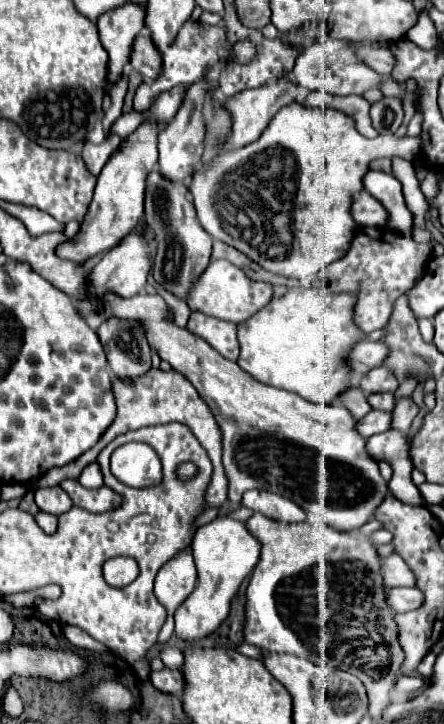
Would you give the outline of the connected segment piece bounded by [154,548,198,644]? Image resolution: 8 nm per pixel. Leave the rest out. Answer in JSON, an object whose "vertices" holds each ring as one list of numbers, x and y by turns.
{"vertices":[[192,550,180,552,176,558,166,562,158,576,156,576,156,598,166,606,167,618,157,641,161,644,167,642,174,633,174,610,192,594,196,586,198,574,192,558]]}

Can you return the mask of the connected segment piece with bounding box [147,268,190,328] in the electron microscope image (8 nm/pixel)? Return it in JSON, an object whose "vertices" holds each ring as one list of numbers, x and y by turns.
{"vertices":[[153,268,148,275,147,283,155,286,158,290,158,294,160,294,160,296,166,300,166,304,174,310,174,324,178,324,180,328,184,328,184,326,186,326,186,322,188,322,188,314,190,314,190,310,188,310,186,302,176,300,176,296,174,296,172,292,168,294,168,290,155,281,153,278]]}

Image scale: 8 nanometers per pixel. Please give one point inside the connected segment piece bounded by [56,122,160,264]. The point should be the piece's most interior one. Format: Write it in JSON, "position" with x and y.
{"position":[118,204]}

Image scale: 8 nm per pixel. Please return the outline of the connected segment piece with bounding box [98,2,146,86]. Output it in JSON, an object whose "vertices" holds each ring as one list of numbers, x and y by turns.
{"vertices":[[128,2,124,10,114,10,112,14,104,14,104,18,100,18,100,42,108,52,108,86,124,76,124,66,130,62,134,38,144,28,144,16,144,10,136,10,136,6]]}

